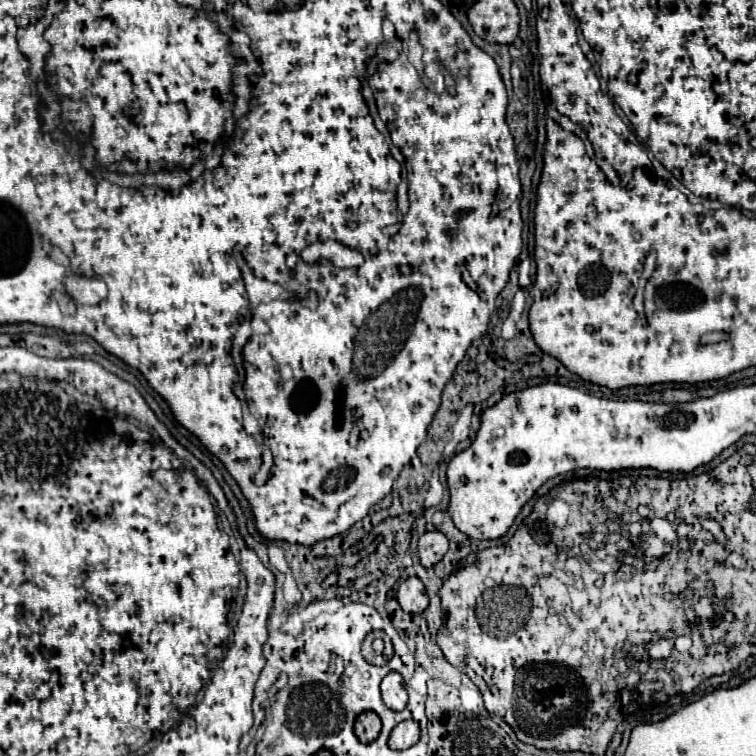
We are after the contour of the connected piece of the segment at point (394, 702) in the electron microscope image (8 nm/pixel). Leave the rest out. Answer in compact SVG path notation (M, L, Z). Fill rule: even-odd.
M391 671L385 675L385 679L381 681L381 695L383 695L383 701L389 709L399 711L407 705L405 681L397 671Z

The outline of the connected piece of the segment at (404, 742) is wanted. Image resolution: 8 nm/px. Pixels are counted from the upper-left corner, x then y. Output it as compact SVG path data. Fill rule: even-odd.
M407 719L407 721L401 721L399 725L395 725L395 729L391 731L389 747L407 749L407 747L415 745L417 741L419 741L419 723L413 719Z

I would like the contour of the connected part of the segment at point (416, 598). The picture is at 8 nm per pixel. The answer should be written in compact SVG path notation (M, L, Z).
M409 577L399 585L397 601L407 613L423 613L429 607L429 597L425 593L425 585L417 577Z

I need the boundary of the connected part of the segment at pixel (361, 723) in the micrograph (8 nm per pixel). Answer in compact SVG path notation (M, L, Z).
M365 711L355 719L355 735L361 743L371 743L381 731L381 719L375 711Z

